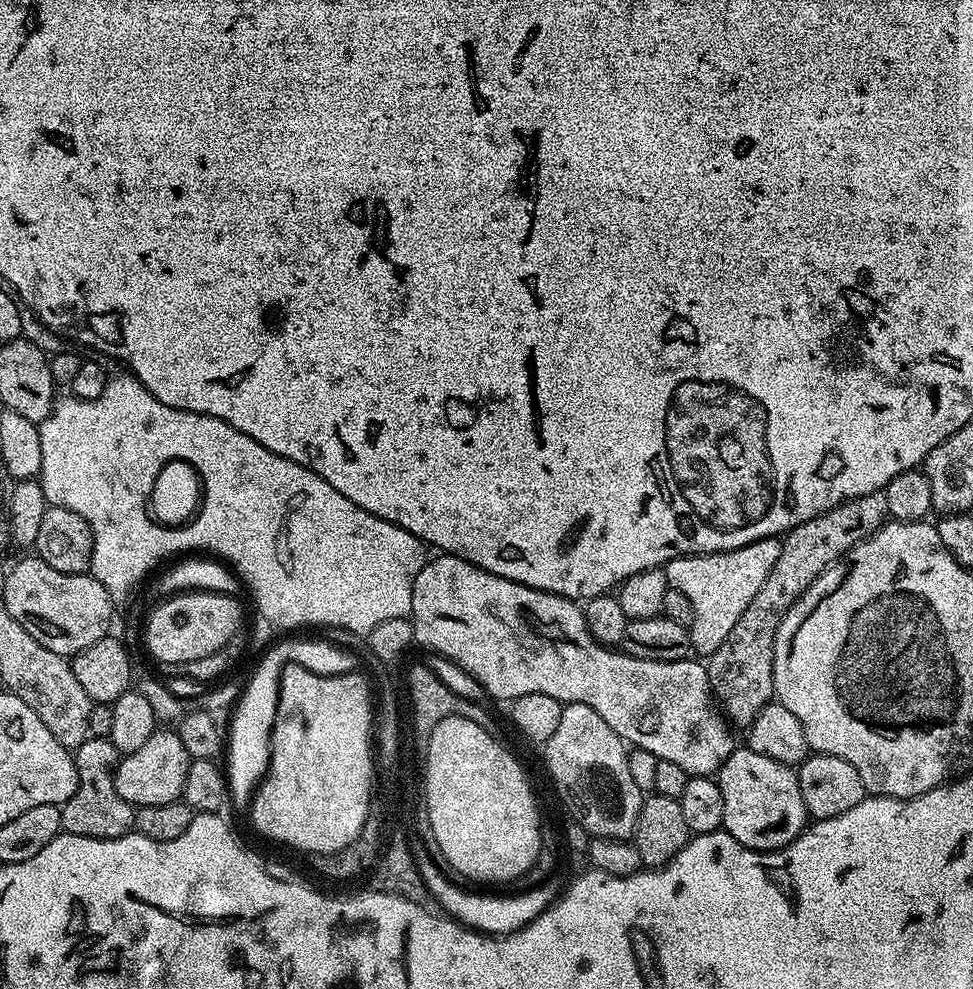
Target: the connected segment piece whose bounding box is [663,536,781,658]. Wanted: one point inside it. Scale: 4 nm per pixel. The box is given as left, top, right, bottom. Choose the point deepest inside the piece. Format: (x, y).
(719, 585)

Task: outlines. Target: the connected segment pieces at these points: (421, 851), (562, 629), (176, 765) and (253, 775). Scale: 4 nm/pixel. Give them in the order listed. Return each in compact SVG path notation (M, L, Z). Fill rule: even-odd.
M411 837L410 847L414 862L418 866L418 874L422 874L422 882L426 882L426 886L433 898L436 899L437 905L451 919L457 920L465 928L475 928L477 932L490 936L509 936L512 932L518 931L519 928L524 928L534 918L542 915L562 895L562 884L559 884L556 878L549 878L546 882L529 888L526 892L516 892L515 894L511 894L512 896L487 896L484 892L467 892L466 889L459 888L451 880L453 877L438 863L433 849L431 847L428 849L424 843L426 843L425 837ZM435 859L438 865L436 865Z
M436 554L424 565L424 568L418 574L418 578L414 578L410 619L412 634L417 645L421 644L422 647L429 648L430 651L437 652L438 655L445 656L448 660L453 660L462 671L469 672L496 700L511 702L522 698L522 694L550 694L550 698L560 701L563 705L585 704L593 708L604 719L606 726L610 726L610 730L617 732L621 740L627 742L632 748L650 750L650 754L654 754L659 760L675 762L677 766L682 766L682 770L688 772L689 777L712 776L719 773L720 768L726 762L726 758L732 752L734 741L732 741L731 734L728 733L729 725L722 719L721 709L712 695L707 667L699 659L689 658L687 660L675 660L674 662L654 662L646 658L631 656L622 650L613 650L609 645L602 644L592 637L592 631L586 626L583 607L577 601L567 600L565 596L559 596L553 592L543 592L537 588L531 588L525 584L502 578L498 574L490 574L457 556Z
M160 726L137 752L120 757L114 773L114 786L118 794L136 808L162 806L183 797L189 763L190 757L186 746L182 746L182 738L178 738L171 727Z
M268 650L260 660L256 673L248 680L248 686L243 689L238 703L231 714L230 731L226 736L226 756L228 752L228 768L226 764L226 779L231 803L247 809L256 795L256 789L268 770L270 759L270 741L272 739L272 724L276 720L276 702L280 699L280 674L277 668L279 653Z

